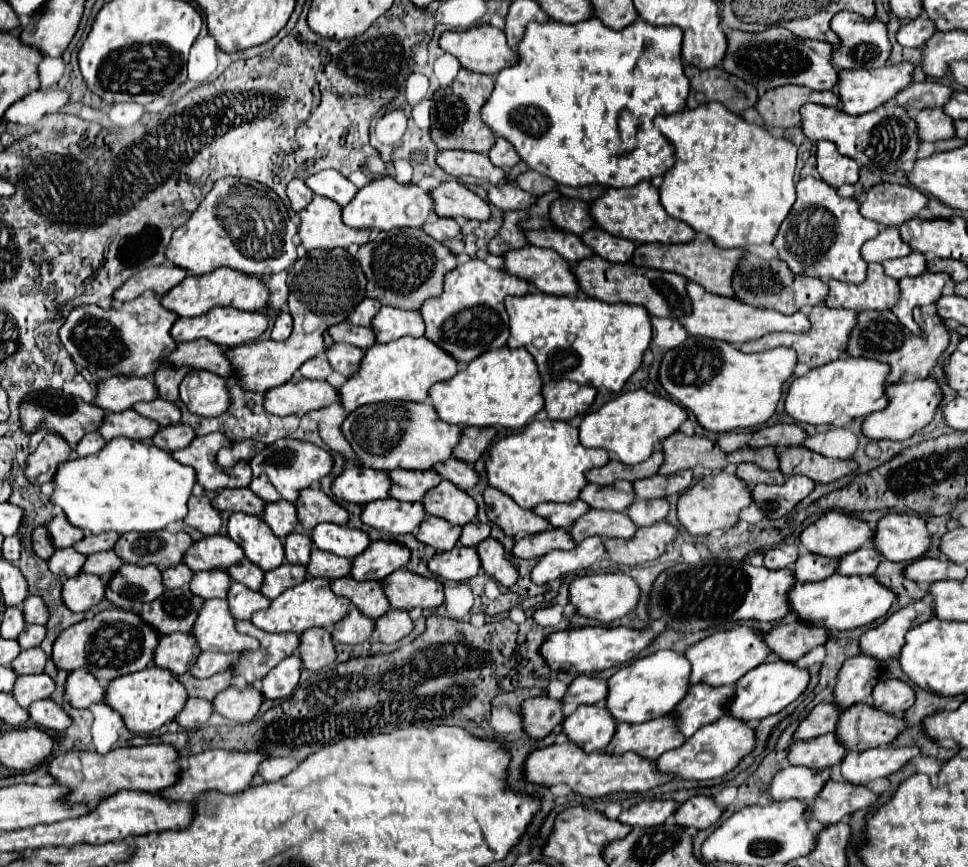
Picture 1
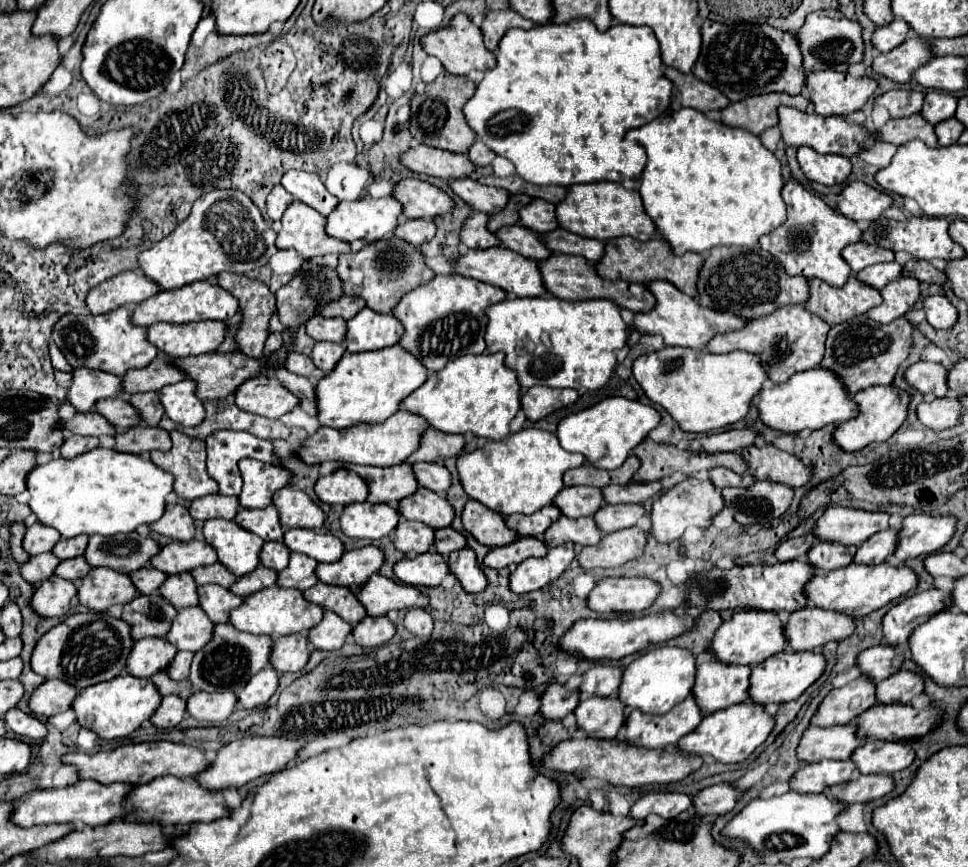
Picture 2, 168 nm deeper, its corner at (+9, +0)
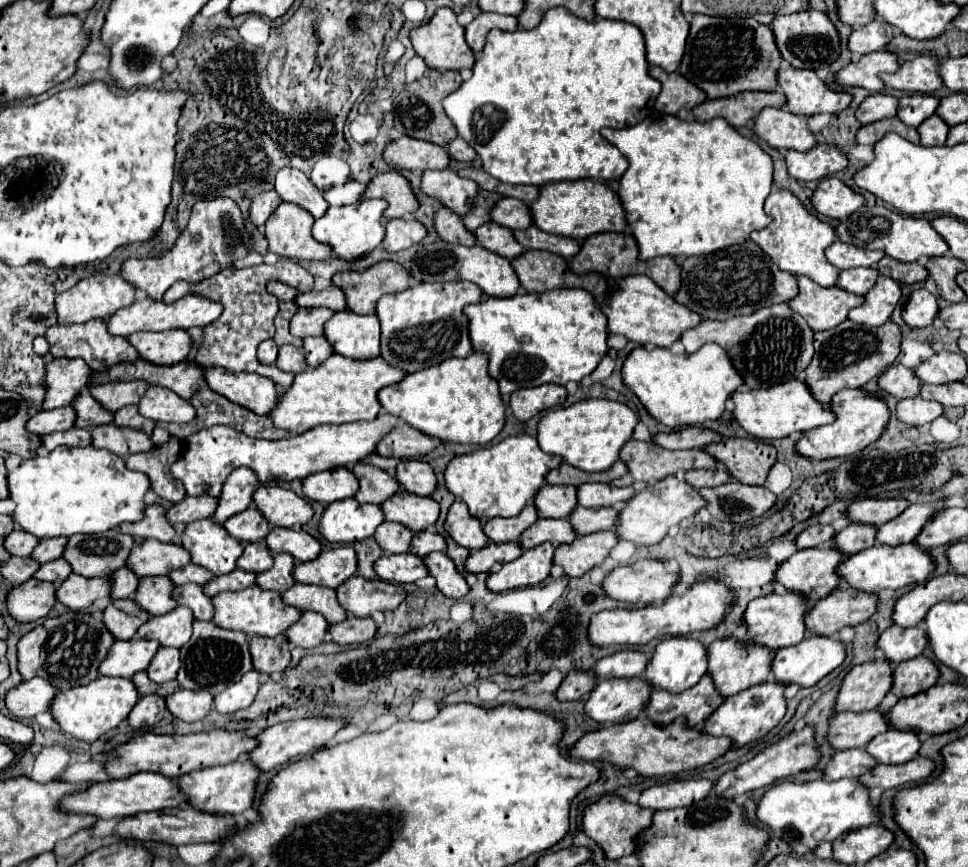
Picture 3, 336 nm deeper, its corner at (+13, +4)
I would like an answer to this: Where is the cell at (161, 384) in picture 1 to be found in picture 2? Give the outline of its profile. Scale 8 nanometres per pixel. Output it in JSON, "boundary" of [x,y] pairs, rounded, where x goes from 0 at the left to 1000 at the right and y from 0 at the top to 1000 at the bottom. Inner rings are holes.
{"boundary":[[[152,452],[152,454],[135,454],[131,457],[131,461],[142,471],[142,475],[146,478],[146,482],[154,489],[154,491],[162,491],[166,480],[168,480],[168,468],[164,464],[162,452]]]}

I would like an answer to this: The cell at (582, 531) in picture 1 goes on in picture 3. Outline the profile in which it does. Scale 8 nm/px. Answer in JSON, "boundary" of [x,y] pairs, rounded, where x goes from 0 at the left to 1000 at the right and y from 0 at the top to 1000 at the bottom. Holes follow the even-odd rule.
{"boundary":[[[557,597],[555,602],[551,602],[536,621],[536,630],[540,634],[557,630],[561,625],[569,625],[569,627],[586,627],[592,625],[596,621],[592,607],[588,604],[586,597]]]}

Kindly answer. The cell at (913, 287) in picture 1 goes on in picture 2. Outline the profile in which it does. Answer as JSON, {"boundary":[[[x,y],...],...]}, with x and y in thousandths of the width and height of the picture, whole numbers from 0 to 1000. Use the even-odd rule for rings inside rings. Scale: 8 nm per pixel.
{"boundary":[[[935,318],[918,325],[910,334],[912,351],[898,358],[896,364],[910,374],[918,374],[925,367],[931,367],[949,346],[949,341],[951,341],[949,330],[951,330],[951,325],[945,325],[945,321],[935,321]]]}

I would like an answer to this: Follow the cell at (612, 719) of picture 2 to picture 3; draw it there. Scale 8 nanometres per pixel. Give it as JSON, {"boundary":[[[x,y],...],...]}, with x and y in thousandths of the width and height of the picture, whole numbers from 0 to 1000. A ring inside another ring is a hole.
{"boundary":[[[623,782],[604,810],[604,821],[619,835],[650,833],[664,821],[670,803],[673,791],[664,782]]]}

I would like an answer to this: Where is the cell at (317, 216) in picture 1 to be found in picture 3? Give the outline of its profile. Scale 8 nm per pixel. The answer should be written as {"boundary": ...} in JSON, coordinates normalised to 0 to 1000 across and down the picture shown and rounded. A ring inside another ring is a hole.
{"boundary":[[[290,233],[274,256],[274,275],[278,291],[307,300],[338,300],[342,286],[321,275],[323,249],[317,242]]]}

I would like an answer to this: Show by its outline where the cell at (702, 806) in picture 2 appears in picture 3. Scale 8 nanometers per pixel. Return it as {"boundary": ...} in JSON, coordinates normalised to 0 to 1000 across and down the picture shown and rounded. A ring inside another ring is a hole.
{"boundary":[[[832,837],[823,844],[815,844],[811,847],[807,854],[803,854],[801,858],[792,860],[790,865],[786,865],[780,874],[768,879],[765,884],[761,884],[759,888],[749,890],[741,904],[739,904],[739,916],[745,920],[759,920],[763,916],[770,916],[774,911],[782,911],[788,907],[796,907],[801,900],[805,897],[815,897],[821,895],[825,890],[832,888],[840,888],[848,877],[848,867],[844,865],[844,856],[842,856],[842,840],[840,837]]]}

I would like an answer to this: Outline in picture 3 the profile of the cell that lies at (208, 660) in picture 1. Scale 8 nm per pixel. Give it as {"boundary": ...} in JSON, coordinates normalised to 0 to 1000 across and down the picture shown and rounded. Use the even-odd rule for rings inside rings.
{"boundary":[[[164,747],[160,759],[156,761],[156,768],[152,770],[152,780],[162,787],[168,789],[173,784],[181,784],[183,773],[185,773],[185,750],[183,747]]]}

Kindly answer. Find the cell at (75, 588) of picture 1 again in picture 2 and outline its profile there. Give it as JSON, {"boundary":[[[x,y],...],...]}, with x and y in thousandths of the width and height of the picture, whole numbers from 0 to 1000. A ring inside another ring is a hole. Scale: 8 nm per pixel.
{"boundary":[[[61,664],[49,667],[34,685],[32,699],[42,710],[67,710],[73,704],[73,694],[80,687],[80,676],[73,669]]]}

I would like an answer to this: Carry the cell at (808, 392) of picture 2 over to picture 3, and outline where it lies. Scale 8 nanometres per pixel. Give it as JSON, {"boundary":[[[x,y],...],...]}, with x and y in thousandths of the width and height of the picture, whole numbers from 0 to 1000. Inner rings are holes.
{"boundary":[[[815,438],[809,443],[801,443],[794,448],[786,450],[774,450],[774,448],[763,448],[759,454],[755,454],[757,461],[757,482],[759,487],[778,505],[786,507],[801,507],[801,505],[811,505],[819,498],[834,498],[850,489],[858,489],[863,480],[846,466],[832,441],[827,438]]]}

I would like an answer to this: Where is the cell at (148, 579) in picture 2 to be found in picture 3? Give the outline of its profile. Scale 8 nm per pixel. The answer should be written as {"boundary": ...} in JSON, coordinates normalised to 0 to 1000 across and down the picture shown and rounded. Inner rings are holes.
{"boundary":[[[131,655],[119,657],[119,662],[115,662],[115,692],[137,687],[142,674],[144,674],[144,667],[135,657]]]}

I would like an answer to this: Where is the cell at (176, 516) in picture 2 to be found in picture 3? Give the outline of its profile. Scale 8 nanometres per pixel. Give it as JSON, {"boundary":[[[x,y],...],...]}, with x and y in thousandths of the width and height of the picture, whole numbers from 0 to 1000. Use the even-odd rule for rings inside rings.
{"boundary":[[[164,581],[152,584],[150,586],[150,595],[144,602],[135,602],[135,604],[125,604],[123,607],[127,616],[135,616],[135,618],[144,618],[144,621],[160,621],[164,625],[177,625],[181,611],[179,607],[173,602],[170,597],[170,588]]]}

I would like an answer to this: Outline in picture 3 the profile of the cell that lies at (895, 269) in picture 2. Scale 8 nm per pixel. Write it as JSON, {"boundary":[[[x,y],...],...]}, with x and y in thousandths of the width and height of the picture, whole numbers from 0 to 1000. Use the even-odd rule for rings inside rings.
{"boundary":[[[879,309],[879,311],[871,311],[867,314],[867,321],[863,325],[865,332],[879,337],[879,339],[887,339],[894,341],[900,330],[904,330],[906,323],[906,309]]]}

